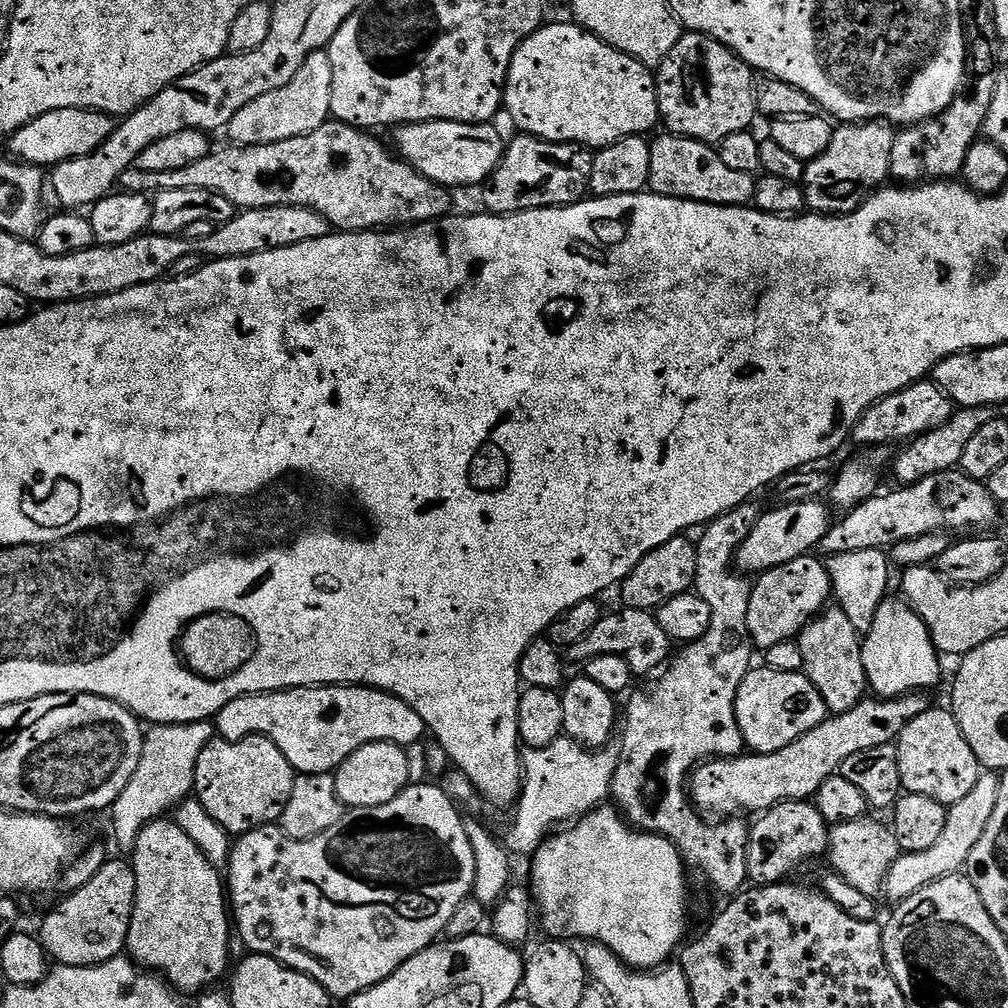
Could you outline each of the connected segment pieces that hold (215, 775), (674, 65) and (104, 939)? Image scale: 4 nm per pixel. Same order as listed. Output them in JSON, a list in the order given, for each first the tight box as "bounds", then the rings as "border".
[{"bounds":[194,736,297,838],"border":[[[245,736],[243,740],[215,738],[198,757],[194,796],[218,826],[239,838],[250,830],[280,821],[297,775],[286,762],[286,754],[265,736]]]},{"bounds":[654,31,758,145],"border":[[[685,31],[654,75],[660,119],[669,133],[715,145],[726,134],[749,131],[758,120],[754,69],[712,36]]]},{"bounds":[38,859,136,968],"border":[[[105,859],[98,874],[94,874],[94,878],[86,882],[86,886],[82,886],[77,892],[68,892],[65,897],[57,908],[49,910],[48,917],[41,922],[40,932],[38,931],[40,943],[57,965],[66,968],[89,968],[95,964],[110,962],[125,951],[136,901],[136,875],[127,859]]]}]

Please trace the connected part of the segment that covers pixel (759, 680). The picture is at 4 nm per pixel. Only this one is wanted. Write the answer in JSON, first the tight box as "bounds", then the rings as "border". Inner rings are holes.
{"bounds":[736,666,830,754],"border":[[[756,666],[749,671],[748,677],[744,679],[738,690],[736,713],[745,745],[756,754],[777,752],[790,746],[790,742],[794,742],[798,738],[802,738],[802,734],[814,730],[830,715],[828,707],[822,702],[822,694],[818,694],[818,690],[808,681],[803,672],[779,672],[767,666]]]}

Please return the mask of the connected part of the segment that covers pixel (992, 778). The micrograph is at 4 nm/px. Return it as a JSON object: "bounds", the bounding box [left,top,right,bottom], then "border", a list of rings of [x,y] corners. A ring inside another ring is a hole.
{"bounds":[883,771,1000,902],"border":[[[985,771],[978,778],[978,786],[962,798],[962,802],[948,808],[946,826],[939,836],[938,842],[930,846],[930,850],[921,852],[906,852],[899,856],[890,866],[888,877],[884,880],[883,895],[889,896],[892,902],[910,898],[918,890],[938,882],[944,876],[955,876],[967,865],[970,850],[978,846],[978,838],[982,838],[982,830],[986,830],[986,822],[990,822],[990,814],[994,814],[994,806],[998,806],[998,790],[1000,776],[995,771]]]}

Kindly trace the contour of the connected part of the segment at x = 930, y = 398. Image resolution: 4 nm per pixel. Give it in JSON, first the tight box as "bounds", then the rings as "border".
{"bounds":[850,378,953,446],"border":[[[925,378],[872,404],[870,410],[858,418],[850,440],[851,443],[860,444],[856,446],[899,445],[942,426],[952,417],[953,411],[952,399],[935,382]]]}

